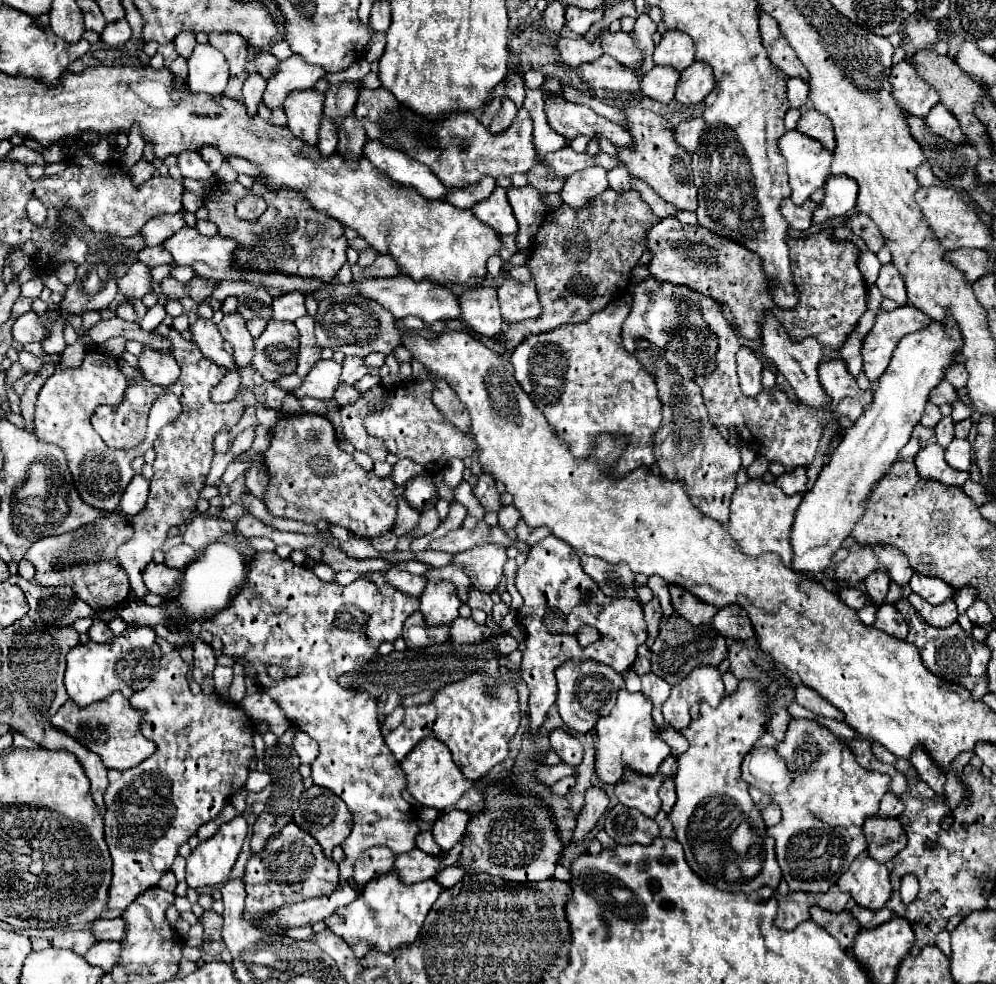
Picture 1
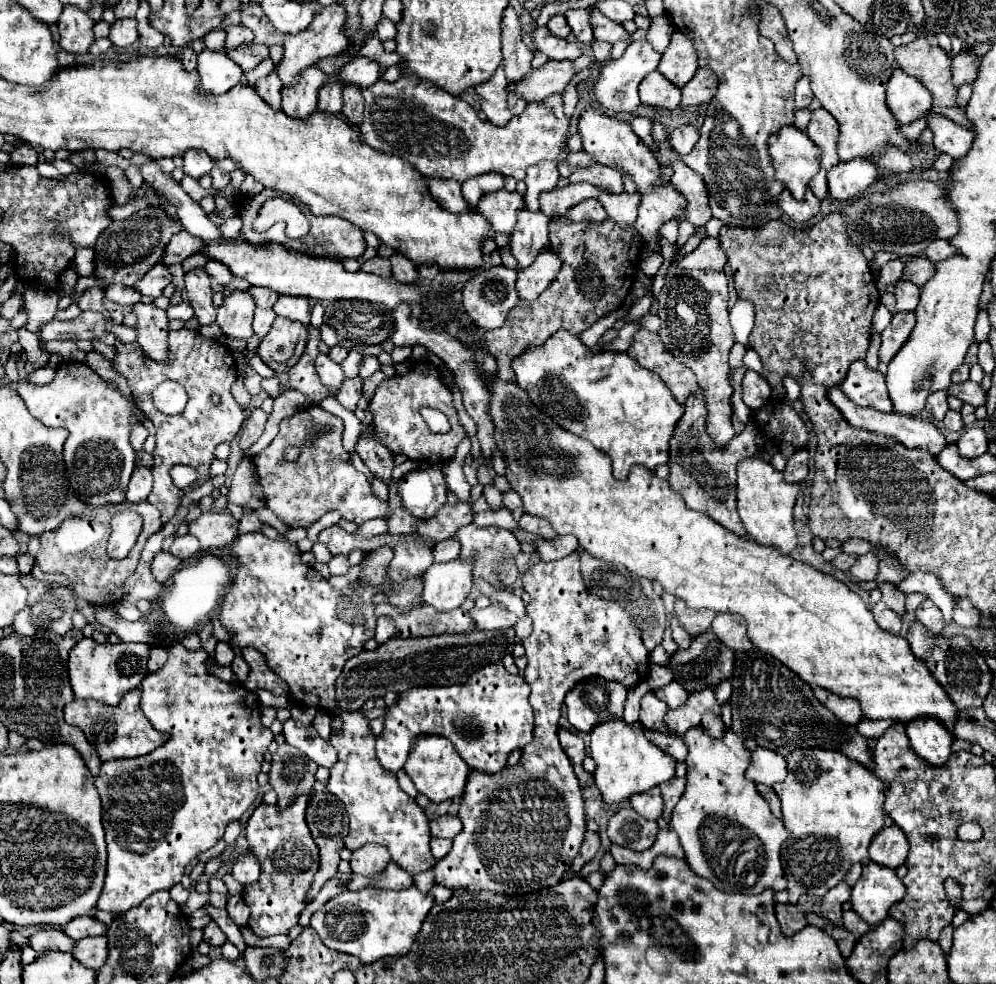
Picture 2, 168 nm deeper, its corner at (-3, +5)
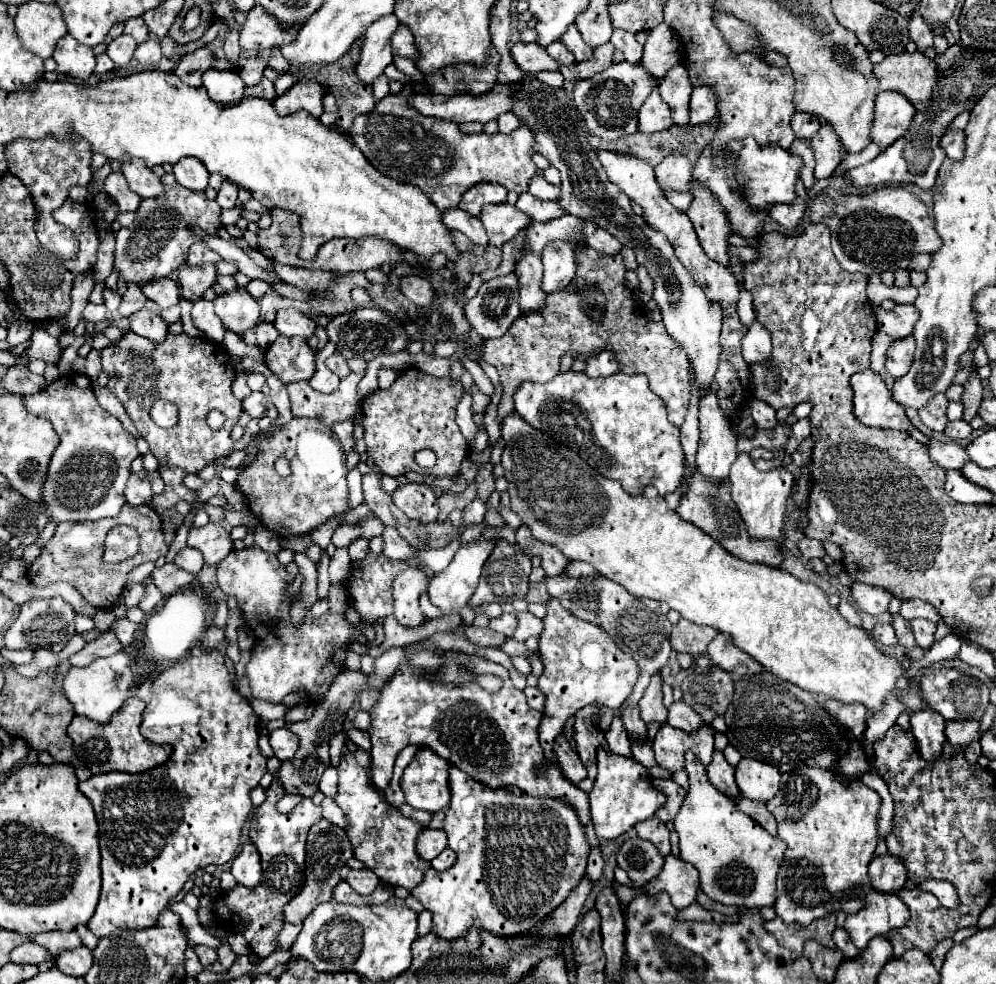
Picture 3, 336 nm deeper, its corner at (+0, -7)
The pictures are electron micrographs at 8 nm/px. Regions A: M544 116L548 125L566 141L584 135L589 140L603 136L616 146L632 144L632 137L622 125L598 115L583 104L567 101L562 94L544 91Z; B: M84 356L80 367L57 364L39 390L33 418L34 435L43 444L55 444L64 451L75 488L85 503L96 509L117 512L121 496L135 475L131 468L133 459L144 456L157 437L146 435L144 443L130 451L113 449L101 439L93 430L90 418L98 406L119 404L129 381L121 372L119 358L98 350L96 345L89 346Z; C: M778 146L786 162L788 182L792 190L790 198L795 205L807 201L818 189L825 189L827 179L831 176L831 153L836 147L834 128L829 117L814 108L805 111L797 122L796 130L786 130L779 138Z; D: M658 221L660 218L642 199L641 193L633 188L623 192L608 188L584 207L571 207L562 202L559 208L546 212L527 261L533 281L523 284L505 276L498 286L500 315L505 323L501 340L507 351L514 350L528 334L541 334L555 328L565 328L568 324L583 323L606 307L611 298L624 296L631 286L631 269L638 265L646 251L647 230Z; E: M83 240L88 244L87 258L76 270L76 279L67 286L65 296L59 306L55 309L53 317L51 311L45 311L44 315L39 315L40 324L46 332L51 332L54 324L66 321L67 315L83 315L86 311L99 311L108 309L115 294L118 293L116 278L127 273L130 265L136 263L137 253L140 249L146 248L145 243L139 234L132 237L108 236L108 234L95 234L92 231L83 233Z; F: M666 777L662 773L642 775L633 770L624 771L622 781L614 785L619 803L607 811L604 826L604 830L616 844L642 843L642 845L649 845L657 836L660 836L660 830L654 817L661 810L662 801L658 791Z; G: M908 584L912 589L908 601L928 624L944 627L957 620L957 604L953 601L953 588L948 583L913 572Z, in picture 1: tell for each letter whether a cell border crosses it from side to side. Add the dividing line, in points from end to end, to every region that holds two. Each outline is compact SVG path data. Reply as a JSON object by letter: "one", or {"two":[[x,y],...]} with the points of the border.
{"A":"one","B":"one","C":{"two":[[795,130],[816,138],[831,152]]},"D":{"two":[[533,281],[540,307],[539,314],[518,323],[505,325]]},"E":"one","F":{"two":[[619,802],[636,809],[653,818]]},"G":{"two":[[911,592],[920,595],[934,604],[952,597]]}}

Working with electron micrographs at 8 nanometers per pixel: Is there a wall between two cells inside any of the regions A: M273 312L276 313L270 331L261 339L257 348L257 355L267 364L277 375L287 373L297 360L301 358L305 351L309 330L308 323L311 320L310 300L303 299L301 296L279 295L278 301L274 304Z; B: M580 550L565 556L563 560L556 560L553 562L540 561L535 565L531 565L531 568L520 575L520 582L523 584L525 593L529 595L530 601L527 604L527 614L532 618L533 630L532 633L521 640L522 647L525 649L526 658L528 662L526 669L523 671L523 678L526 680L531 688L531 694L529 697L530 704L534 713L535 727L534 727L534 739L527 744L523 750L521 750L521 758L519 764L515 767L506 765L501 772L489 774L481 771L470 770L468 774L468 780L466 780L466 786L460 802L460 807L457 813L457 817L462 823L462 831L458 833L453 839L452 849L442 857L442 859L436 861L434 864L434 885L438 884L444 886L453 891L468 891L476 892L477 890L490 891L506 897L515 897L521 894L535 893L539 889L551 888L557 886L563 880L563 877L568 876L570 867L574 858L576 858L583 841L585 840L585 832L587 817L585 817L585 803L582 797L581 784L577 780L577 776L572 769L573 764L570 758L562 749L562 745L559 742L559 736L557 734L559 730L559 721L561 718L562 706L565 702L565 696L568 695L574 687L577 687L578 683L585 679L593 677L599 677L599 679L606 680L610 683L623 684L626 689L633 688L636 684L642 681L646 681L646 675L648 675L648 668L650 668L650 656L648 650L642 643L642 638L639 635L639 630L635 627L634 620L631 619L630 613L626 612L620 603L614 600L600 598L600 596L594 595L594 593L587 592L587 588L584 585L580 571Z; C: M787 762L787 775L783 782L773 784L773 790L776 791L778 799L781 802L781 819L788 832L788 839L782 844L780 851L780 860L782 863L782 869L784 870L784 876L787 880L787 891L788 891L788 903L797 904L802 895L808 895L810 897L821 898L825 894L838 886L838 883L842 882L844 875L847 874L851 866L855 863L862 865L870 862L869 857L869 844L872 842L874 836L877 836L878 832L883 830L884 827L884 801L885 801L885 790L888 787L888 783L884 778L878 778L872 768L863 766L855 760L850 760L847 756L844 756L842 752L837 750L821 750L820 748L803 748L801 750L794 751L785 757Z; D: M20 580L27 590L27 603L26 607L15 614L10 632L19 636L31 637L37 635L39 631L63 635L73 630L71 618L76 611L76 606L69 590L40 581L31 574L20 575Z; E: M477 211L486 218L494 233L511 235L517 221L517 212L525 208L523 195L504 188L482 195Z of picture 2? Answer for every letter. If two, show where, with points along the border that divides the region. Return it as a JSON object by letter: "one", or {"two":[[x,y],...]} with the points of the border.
{"A":{"two":[[277,317],[285,317],[306,325]]},"B":"one","C":"one","D":"one","E":"one"}

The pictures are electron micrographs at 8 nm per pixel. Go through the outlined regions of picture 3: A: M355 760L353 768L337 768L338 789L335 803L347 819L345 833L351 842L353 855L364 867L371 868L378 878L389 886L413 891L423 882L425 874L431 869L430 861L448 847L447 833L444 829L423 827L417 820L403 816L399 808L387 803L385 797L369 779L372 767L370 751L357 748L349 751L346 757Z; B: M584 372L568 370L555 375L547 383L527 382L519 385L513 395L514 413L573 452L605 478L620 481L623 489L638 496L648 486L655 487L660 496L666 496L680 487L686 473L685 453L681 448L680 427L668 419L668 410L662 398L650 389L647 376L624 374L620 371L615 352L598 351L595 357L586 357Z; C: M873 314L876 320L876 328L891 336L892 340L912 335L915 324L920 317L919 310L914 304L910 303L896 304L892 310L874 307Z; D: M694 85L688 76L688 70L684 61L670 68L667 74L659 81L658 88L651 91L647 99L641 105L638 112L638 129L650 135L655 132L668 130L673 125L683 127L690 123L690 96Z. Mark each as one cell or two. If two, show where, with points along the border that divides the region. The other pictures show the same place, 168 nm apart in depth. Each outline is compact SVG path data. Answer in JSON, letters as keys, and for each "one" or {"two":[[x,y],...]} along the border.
{"A":{"two":[[424,827],[418,834],[415,849],[422,857],[429,861]]},"B":{"two":[[619,371],[606,376],[589,376],[584,373]]},"C":"one","D":{"two":[[658,88],[660,97],[667,104],[671,112],[671,119],[674,124]]}}

